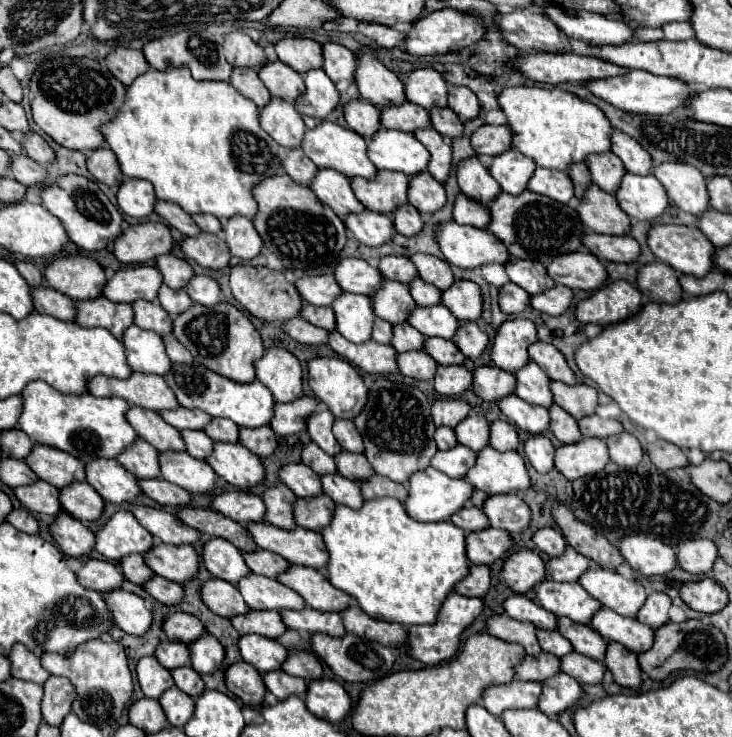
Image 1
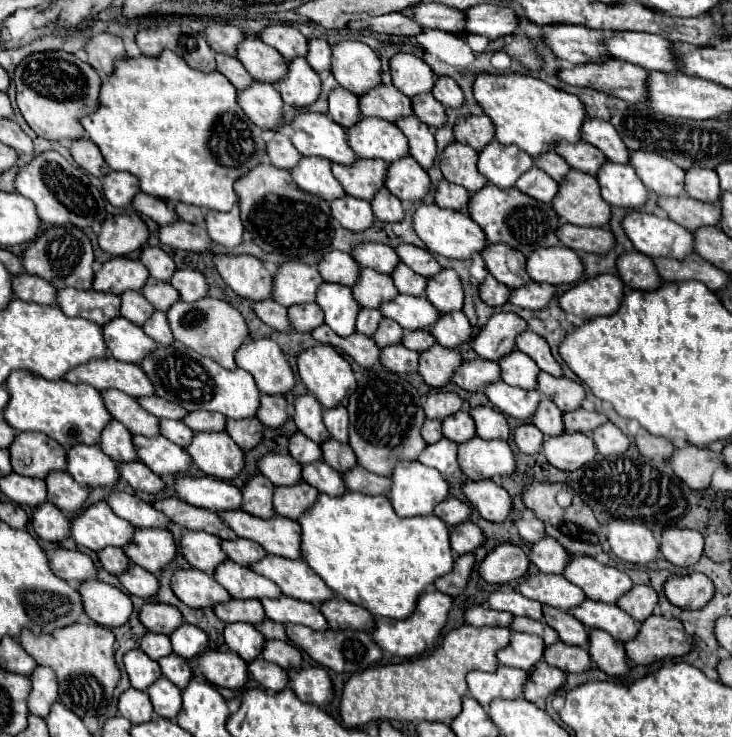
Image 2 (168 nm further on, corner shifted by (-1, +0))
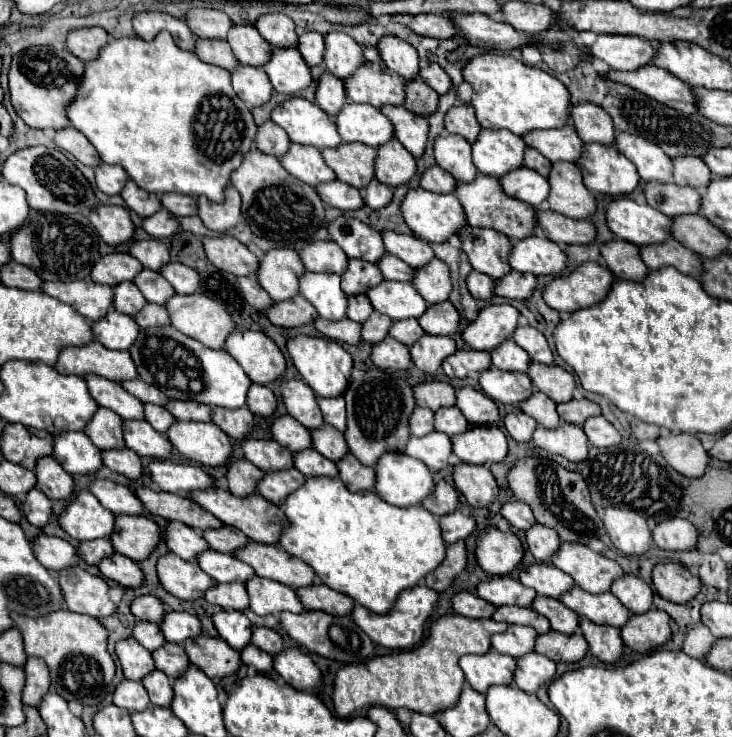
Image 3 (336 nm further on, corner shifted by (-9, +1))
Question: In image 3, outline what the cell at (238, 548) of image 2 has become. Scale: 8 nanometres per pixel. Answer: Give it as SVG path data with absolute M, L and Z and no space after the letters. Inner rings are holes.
M222 525L220 529L206 529L202 531L202 537L214 551L220 553L232 553L234 549L244 547L248 543L248 537L230 525Z

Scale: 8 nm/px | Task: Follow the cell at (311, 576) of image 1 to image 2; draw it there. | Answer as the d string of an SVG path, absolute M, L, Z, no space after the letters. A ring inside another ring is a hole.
M266 556L262 562L250 566L254 572L274 580L290 598L320 606L334 598L334 592L306 566L304 560L288 560L282 556Z

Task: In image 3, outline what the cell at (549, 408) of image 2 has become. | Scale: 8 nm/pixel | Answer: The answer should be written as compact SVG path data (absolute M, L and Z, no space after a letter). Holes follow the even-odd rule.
M534 391L526 401L522 401L522 403L520 403L520 409L522 409L526 415L534 417L538 425L544 425L544 427L548 427L548 429L550 429L550 427L554 429L554 425L560 423L560 417L558 417L558 413L556 413L556 403L550 401L550 397L546 397L546 395L540 393L540 391Z

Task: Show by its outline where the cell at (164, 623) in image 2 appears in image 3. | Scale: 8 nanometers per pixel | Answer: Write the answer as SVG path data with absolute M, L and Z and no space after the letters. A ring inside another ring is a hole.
M142 595L142 597L136 597L130 603L130 611L134 613L134 617L138 621L154 621L154 623L158 623L158 619L162 619L164 607L162 607L162 601L158 601L156 597Z

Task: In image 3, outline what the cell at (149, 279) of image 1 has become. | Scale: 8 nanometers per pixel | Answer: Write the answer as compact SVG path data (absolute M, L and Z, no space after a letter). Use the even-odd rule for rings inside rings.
M110 253L94 263L90 277L96 283L118 285L122 281L132 281L142 271L142 265L128 253Z

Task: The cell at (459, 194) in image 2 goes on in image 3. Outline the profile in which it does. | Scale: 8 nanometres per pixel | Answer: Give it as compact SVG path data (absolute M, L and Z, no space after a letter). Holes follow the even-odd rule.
M434 165L428 167L422 175L420 175L420 187L432 191L432 193L452 193L454 191L454 177L450 177L450 173L446 173L442 167Z

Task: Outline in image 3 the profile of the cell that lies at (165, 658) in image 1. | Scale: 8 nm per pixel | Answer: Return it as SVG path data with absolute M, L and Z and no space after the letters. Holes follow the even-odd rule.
M136 621L134 629L132 629L132 637L142 643L142 647L146 647L148 651L158 649L158 645L162 645L166 639L162 637L162 631L158 631L156 623L150 621Z

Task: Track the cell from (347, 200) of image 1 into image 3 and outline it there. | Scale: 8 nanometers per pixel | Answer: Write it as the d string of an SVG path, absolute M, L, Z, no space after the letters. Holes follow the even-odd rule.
M290 143L288 151L280 157L280 163L290 175L308 185L318 185L336 179L334 171L322 161L320 151L310 145Z

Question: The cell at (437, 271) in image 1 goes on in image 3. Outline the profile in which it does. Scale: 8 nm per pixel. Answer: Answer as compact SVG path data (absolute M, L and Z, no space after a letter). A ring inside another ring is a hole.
M382 231L382 241L384 241L384 247L388 253L396 255L398 259L402 259L404 263L408 263L414 269L418 269L418 267L426 265L426 261L434 259L434 251L432 251L430 243L422 241L416 235Z

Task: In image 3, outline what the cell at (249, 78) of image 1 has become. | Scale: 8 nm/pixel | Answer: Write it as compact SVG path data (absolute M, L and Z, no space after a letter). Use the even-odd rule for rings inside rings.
M196 39L194 53L204 63L212 63L212 65L224 67L228 71L238 65L234 55L230 53L230 45L224 39Z

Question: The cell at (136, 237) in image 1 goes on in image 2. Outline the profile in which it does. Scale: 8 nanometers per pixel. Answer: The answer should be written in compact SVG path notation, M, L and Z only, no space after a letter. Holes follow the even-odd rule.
M130 212L108 218L102 224L98 244L110 256L130 256L138 254L142 246L148 242L148 238L150 230L146 222L136 212Z

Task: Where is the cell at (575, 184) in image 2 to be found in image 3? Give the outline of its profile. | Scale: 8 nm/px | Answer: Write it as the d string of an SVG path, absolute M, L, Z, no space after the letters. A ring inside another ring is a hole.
M568 161L552 163L548 183L550 193L546 201L552 211L572 219L588 219L594 213L596 199L582 185L582 175L578 173L576 163Z

